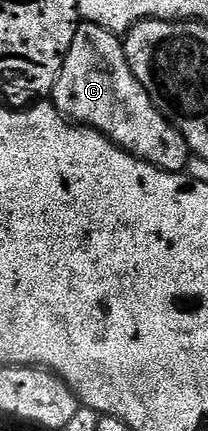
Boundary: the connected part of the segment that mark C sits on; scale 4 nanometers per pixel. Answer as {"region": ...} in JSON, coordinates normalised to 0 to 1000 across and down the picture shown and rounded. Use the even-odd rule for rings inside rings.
{"region":[[[389,49],[356,74],[356,102],[337,102],[337,121],[317,121],[317,139],[298,148],[298,167],[269,179],[240,237],[313,274],[510,313],[548,336],[582,339],[601,353],[649,367],[678,367],[726,385],[755,385],[760,392],[822,404],[861,404],[904,392],[913,350],[899,325],[837,285],[813,283],[798,269],[779,269],[740,232],[721,232],[702,204],[663,195],[663,176],[644,176],[606,139],[591,95],[471,56]]]}

